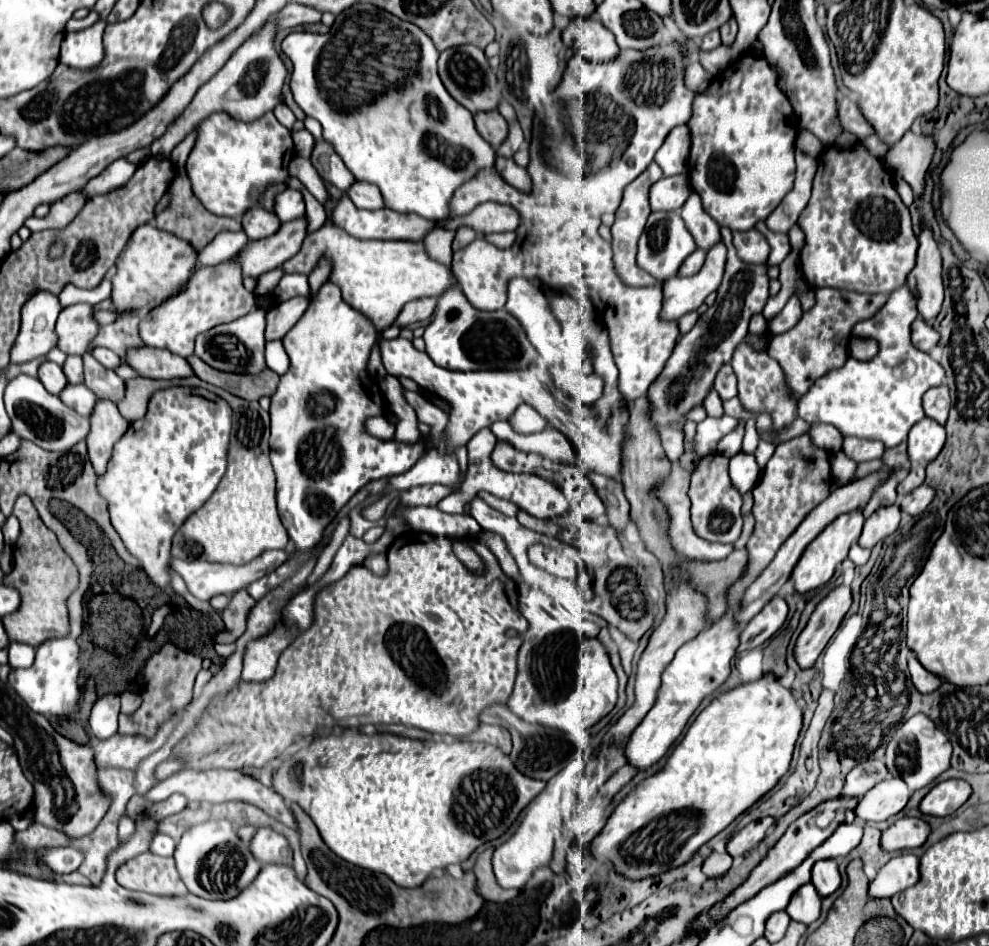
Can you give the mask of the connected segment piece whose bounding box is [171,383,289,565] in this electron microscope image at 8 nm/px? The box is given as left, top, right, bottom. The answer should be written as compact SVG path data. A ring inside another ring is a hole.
M205 385L205 389L213 391L215 395L223 397L229 407L233 409L233 441L229 445L229 463L227 471L217 485L217 491L207 499L205 507L201 511L195 511L183 527L177 529L177 535L173 537L173 557L185 559L185 561L195 561L195 559L205 559L209 563L229 563L229 565L243 565L257 557L259 553L267 549L283 549L287 545L287 531L279 521L277 507L275 507L275 471L269 461L269 413L259 407L257 401L245 401L241 397L231 395L225 389Z

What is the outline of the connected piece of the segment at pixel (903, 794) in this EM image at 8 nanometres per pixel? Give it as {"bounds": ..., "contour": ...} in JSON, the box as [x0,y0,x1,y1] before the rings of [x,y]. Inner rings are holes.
{"bounds":[855,779,909,821],"contour":[[[885,779],[867,791],[855,809],[857,821],[885,821],[897,815],[909,801],[909,791],[901,779]]]}

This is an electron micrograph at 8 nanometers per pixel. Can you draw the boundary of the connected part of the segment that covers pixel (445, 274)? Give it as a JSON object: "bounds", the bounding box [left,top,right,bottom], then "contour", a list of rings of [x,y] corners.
{"bounds":[281,223,455,331],"contour":[[[325,223],[317,231],[309,233],[301,251],[293,259],[285,261],[281,269],[283,273],[309,275],[323,259],[331,263],[329,281],[341,289],[343,299],[353,309],[373,321],[377,331],[391,327],[405,303],[419,297],[439,297],[455,283],[453,271],[429,259],[423,243],[355,239],[347,231],[341,231],[335,223]]]}

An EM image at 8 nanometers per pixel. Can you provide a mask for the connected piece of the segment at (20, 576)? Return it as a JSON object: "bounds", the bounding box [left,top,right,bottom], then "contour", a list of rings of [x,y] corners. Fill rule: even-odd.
{"bounds":[1,495,79,647],"contour":[[[27,495],[17,497],[13,505],[13,515],[19,519],[21,533],[13,549],[15,567],[9,575],[5,575],[3,585],[17,587],[17,591],[21,591],[21,607],[13,615],[5,615],[5,619],[1,621],[9,635],[9,641],[21,641],[37,647],[45,639],[65,637],[69,633],[65,599],[75,591],[79,577],[73,561],[65,555],[53,531],[45,527]]]}

